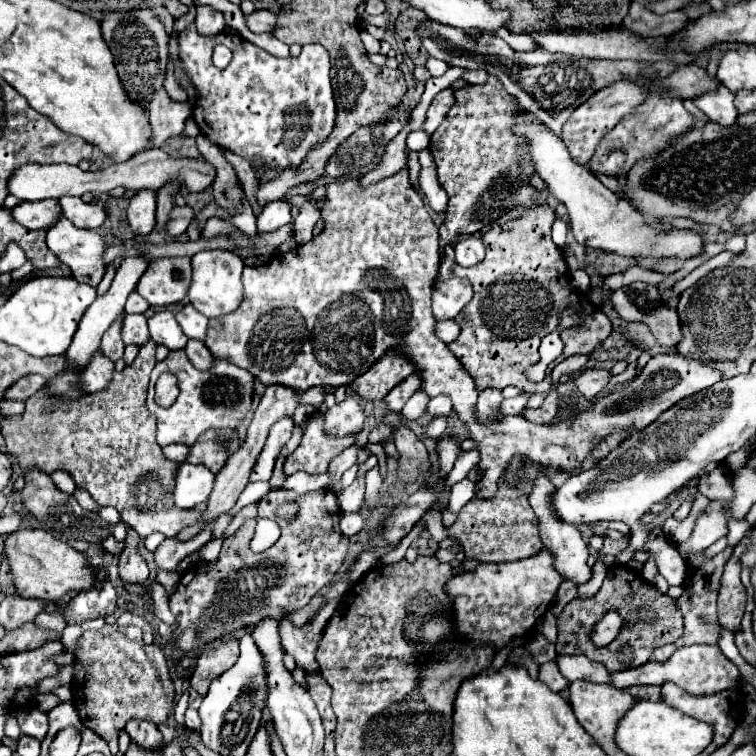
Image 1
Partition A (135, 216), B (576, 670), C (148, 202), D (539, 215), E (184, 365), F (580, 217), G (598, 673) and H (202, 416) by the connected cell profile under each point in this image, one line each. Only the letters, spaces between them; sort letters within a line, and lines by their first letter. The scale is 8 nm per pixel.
A C
B G
D
E H
F

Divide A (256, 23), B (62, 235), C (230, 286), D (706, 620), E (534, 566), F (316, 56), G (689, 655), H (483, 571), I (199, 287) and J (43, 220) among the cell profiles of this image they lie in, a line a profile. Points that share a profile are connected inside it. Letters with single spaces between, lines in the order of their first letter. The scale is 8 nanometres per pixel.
A
B
C I
D
E H
F
G
J

